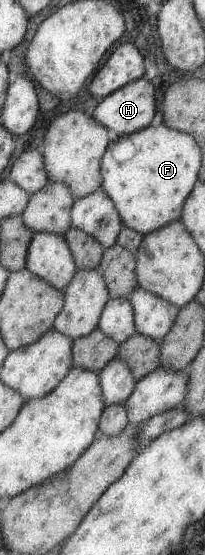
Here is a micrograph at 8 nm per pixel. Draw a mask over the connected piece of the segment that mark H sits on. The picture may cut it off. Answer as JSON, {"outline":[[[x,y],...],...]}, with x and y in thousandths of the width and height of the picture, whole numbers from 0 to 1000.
{"outline":[[[678,139],[522,171],[454,196],[444,209],[546,245],[595,245],[722,229],[751,205],[746,153]]]}

